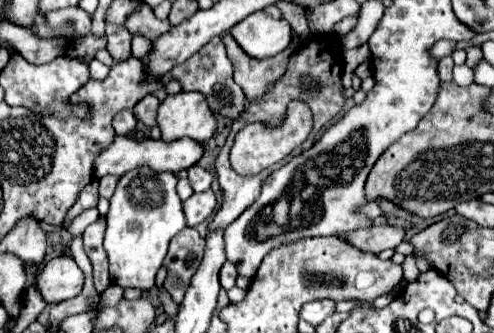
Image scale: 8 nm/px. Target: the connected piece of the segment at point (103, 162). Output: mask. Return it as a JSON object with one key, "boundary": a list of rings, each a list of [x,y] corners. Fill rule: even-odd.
{"boundary":[[[115,135],[113,143],[109,147],[105,147],[95,163],[93,163],[93,171],[97,177],[105,177],[105,175],[123,175],[135,167],[141,167],[141,165],[149,165],[151,169],[155,171],[171,171],[171,173],[179,173],[183,169],[189,169],[191,165],[195,165],[201,157],[203,157],[203,145],[193,141],[193,139],[179,139],[179,141],[171,141],[171,143],[165,143],[165,141],[155,141],[155,139],[147,139],[147,141],[133,141],[125,135]]]}

